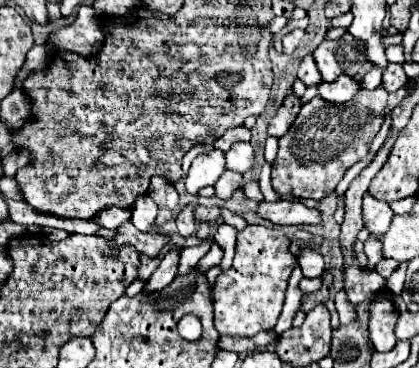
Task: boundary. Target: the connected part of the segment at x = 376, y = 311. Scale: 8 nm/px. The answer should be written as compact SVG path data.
M375 301L371 307L371 323L369 323L369 333L371 341L375 345L375 351L391 351L397 343L393 327L395 327L397 313L391 307L389 311L383 309L383 301Z

